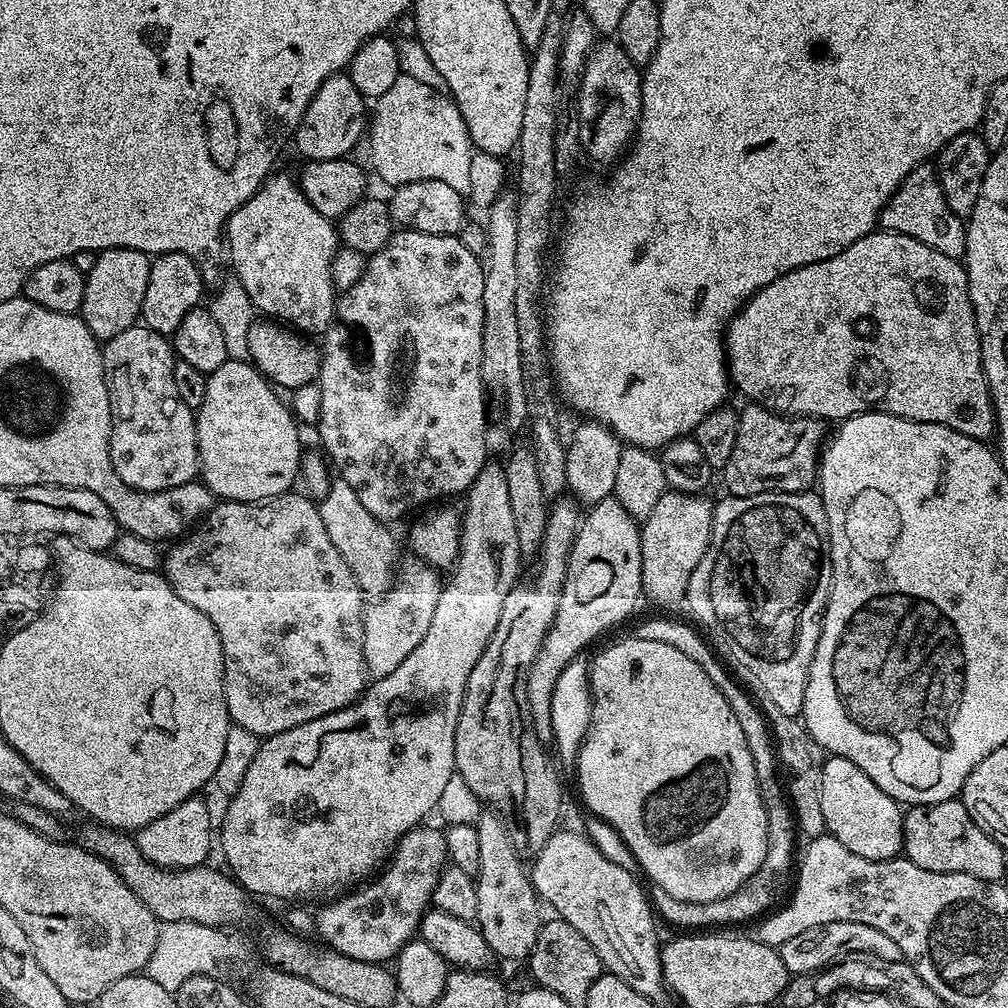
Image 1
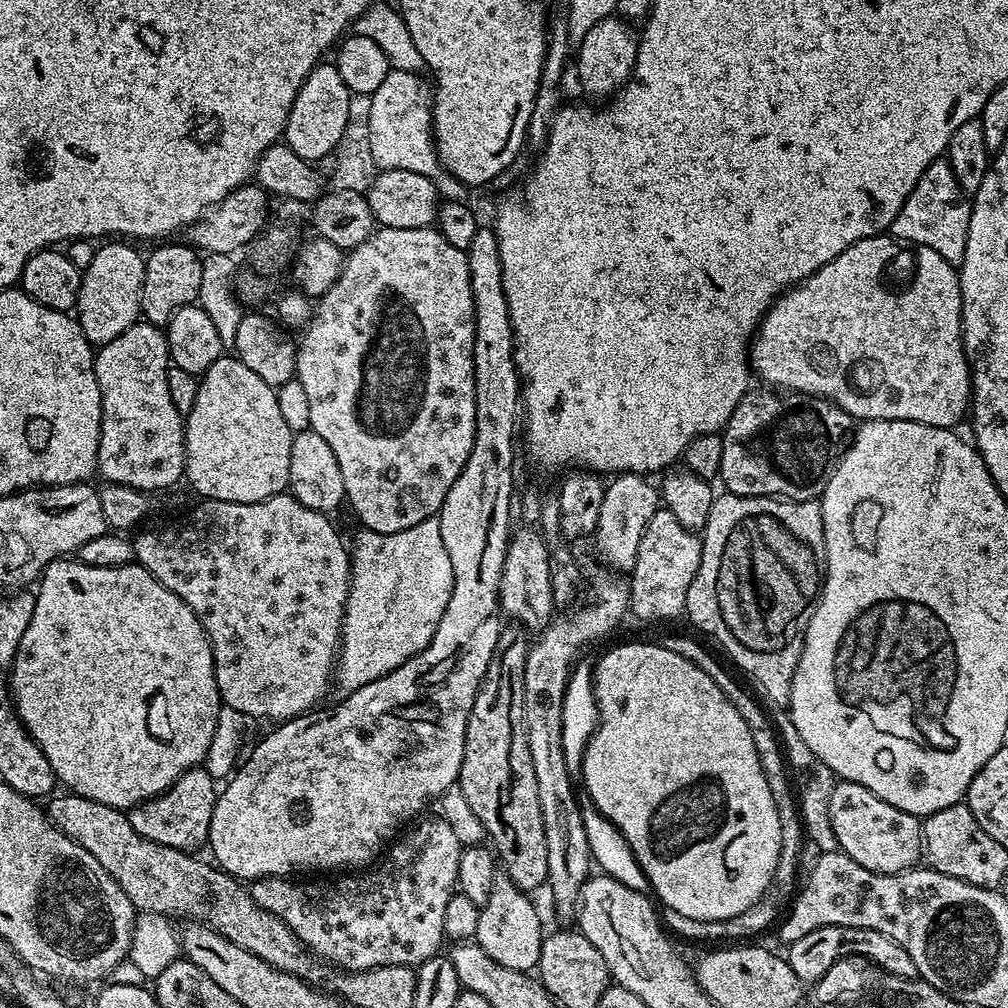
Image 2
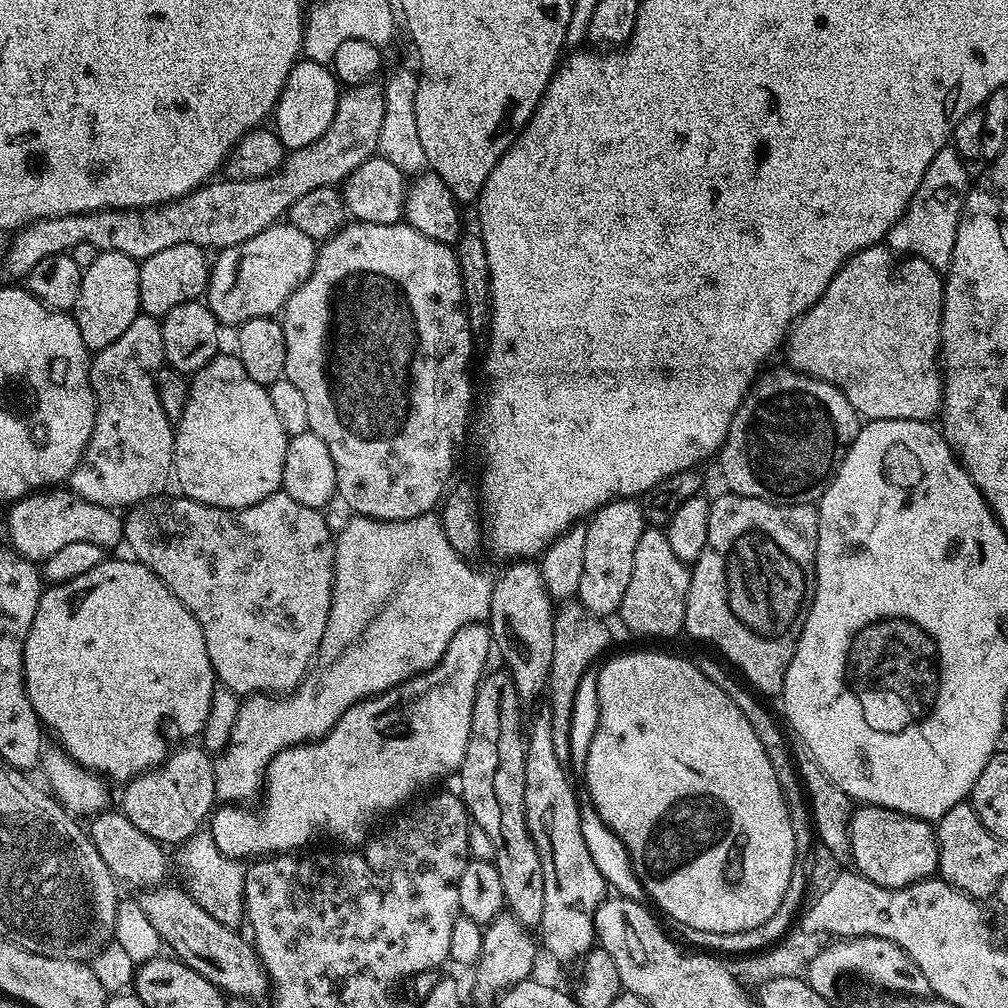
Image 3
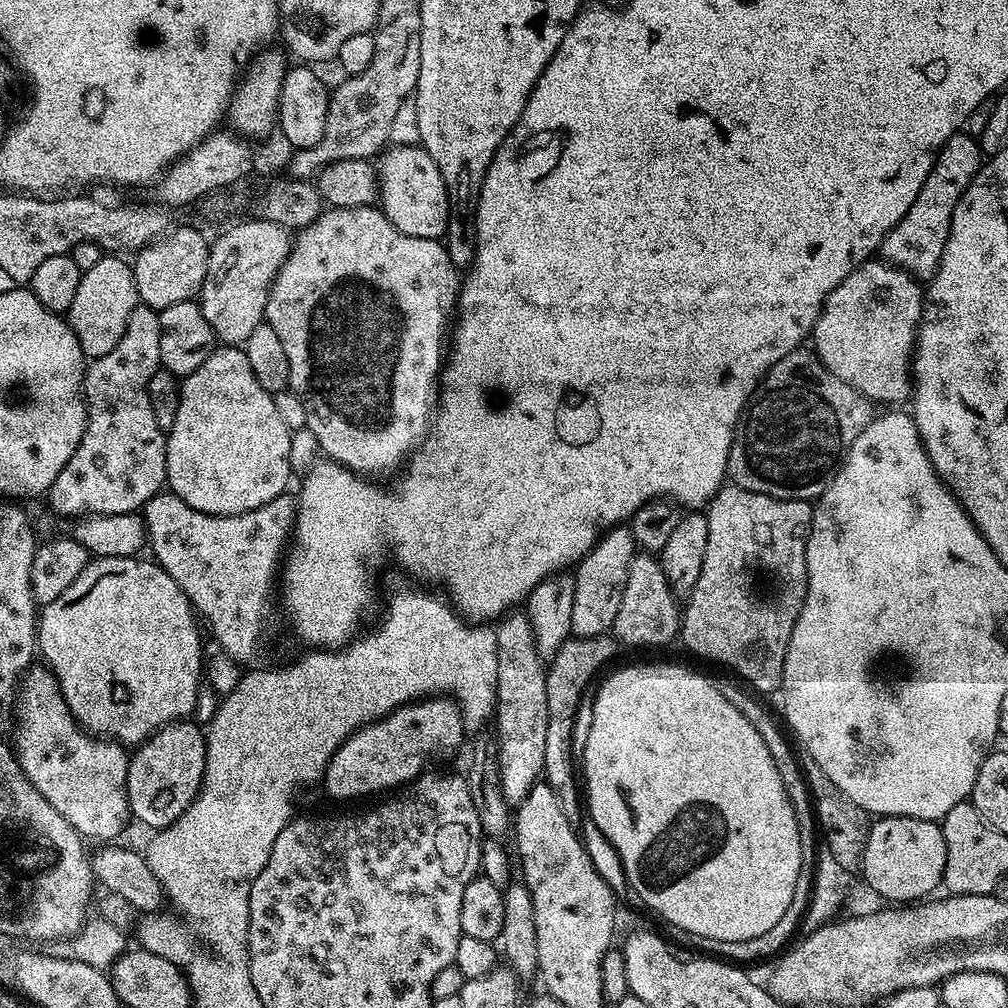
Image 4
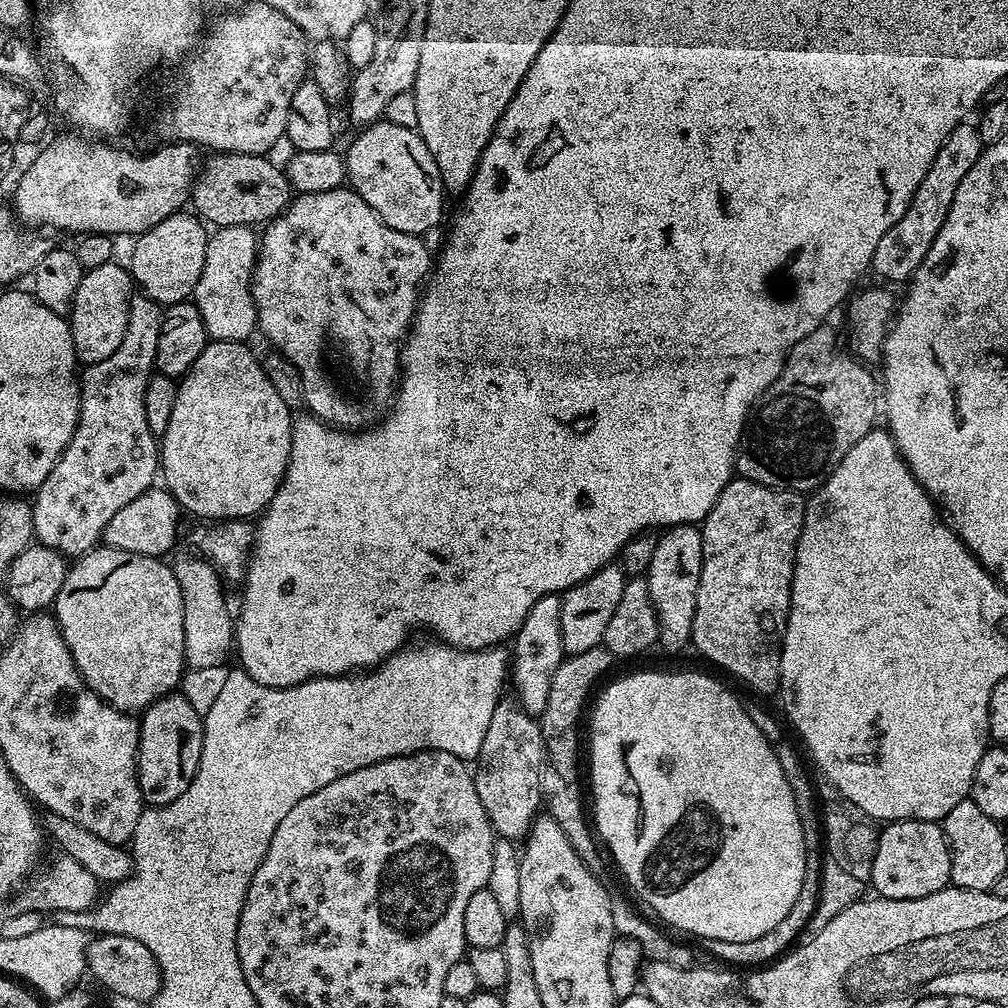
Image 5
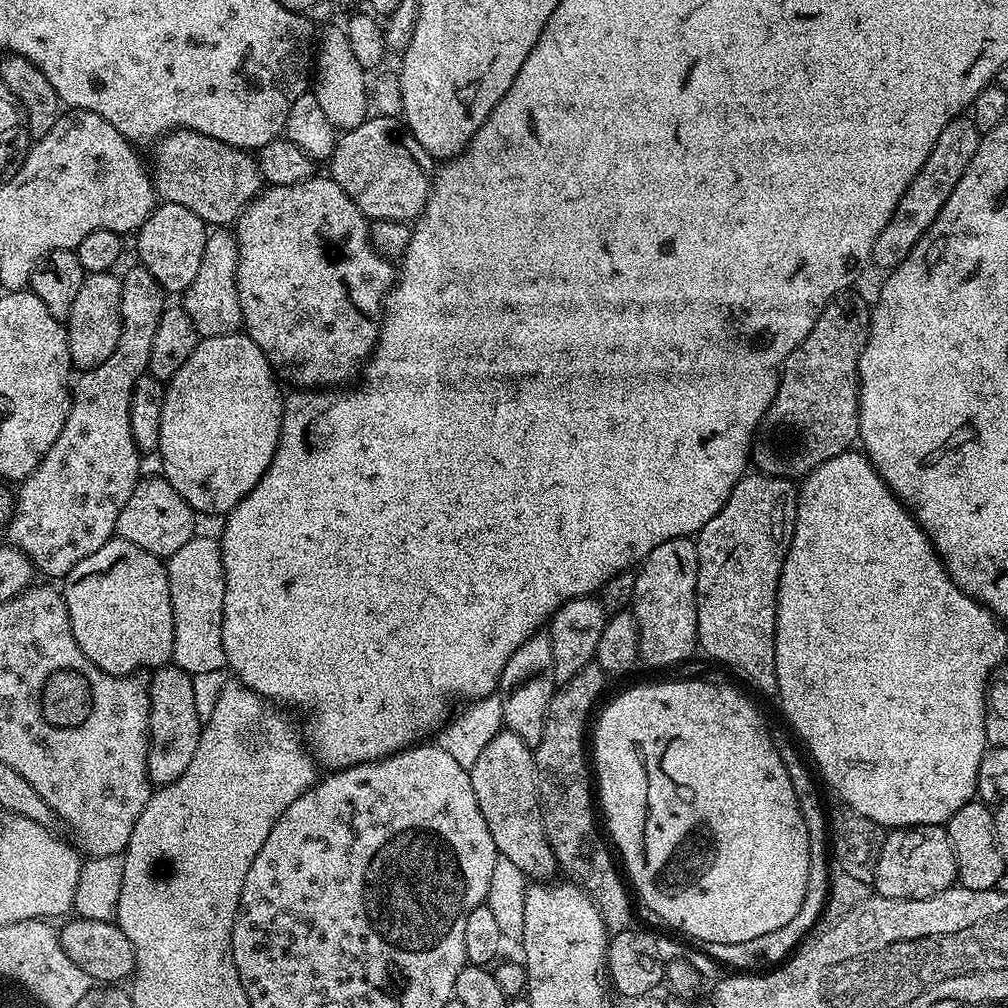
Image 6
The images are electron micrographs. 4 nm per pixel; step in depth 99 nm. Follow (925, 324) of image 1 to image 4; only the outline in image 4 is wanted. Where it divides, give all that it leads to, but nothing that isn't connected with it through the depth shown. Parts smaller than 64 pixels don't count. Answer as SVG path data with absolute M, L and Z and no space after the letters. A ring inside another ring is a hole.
M880 258L867 260L865 264L860 264L856 267L856 269L826 298L824 308L820 312L820 317L817 318L816 325L812 328L812 335L810 337L811 347L814 349L816 355L819 356L821 362L826 366L826 370L830 370L830 374L842 378L842 382L852 384L854 390L858 390L862 393L867 400L873 401L877 405L899 405L896 404L899 400L907 401L912 395L912 353L916 350L916 332L920 329L921 320L924 319L925 295L926 292L922 287L921 281L910 275L909 272L903 272L901 268L896 268Z

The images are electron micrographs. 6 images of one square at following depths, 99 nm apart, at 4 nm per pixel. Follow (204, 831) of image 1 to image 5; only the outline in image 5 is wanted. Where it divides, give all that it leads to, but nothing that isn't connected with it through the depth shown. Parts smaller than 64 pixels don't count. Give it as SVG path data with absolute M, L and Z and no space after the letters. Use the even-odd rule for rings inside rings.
M169 694L143 709L140 721L140 741L136 755L136 777L145 805L159 806L174 802L178 794L194 778L202 754L202 738L206 725L193 706L181 694Z

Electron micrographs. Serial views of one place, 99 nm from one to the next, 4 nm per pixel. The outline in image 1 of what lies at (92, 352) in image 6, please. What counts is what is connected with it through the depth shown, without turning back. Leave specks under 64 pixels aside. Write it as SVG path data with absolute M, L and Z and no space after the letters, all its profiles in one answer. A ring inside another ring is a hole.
M108 248L97 255L94 270L84 277L82 306L78 313L97 340L107 342L140 320L142 298L146 298L146 282L150 278L151 265L149 253L129 248Z

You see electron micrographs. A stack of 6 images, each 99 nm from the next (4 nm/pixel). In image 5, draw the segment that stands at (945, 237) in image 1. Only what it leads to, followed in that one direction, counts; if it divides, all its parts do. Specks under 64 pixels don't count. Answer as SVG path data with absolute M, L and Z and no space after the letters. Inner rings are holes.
M965 122L954 126L942 142L942 150L934 154L934 162L930 162L930 170L926 170L926 178L922 178L922 186L914 190L914 198L910 206L906 206L906 214L886 230L886 234L874 250L871 271L877 272L884 280L911 281L912 276L922 266L922 258L926 258L926 250L934 246L934 238L938 238L938 230L942 230L942 222L946 222L946 214L950 214L950 202L954 202L954 194L961 184L962 178L970 171L970 166L978 162L986 145L980 137L980 129L975 123Z

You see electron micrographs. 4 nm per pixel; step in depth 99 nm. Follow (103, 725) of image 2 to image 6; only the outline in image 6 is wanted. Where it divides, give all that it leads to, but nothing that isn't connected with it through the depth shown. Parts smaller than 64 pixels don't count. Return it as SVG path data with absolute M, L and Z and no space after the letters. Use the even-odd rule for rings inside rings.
M110 539L106 546L94 550L90 558L82 558L82 562L63 577L62 591L70 614L70 626L74 630L74 642L78 642L82 654L106 674L130 676L141 670L163 668L171 661L174 622L171 618L170 582L161 557L150 554L150 550L142 550L142 546L134 546L134 542Z

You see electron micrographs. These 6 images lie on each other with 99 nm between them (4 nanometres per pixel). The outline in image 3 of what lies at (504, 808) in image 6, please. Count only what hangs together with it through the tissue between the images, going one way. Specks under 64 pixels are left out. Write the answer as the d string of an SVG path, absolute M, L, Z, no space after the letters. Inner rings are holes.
M525 558L509 563L508 568L492 584L492 597L490 598L490 614L486 621L491 634L492 643L498 649L498 656L504 659L503 667L512 676L516 692L521 701L528 702L536 695L545 691L550 662L554 658L554 602L549 596L546 586L542 582L539 563Z

